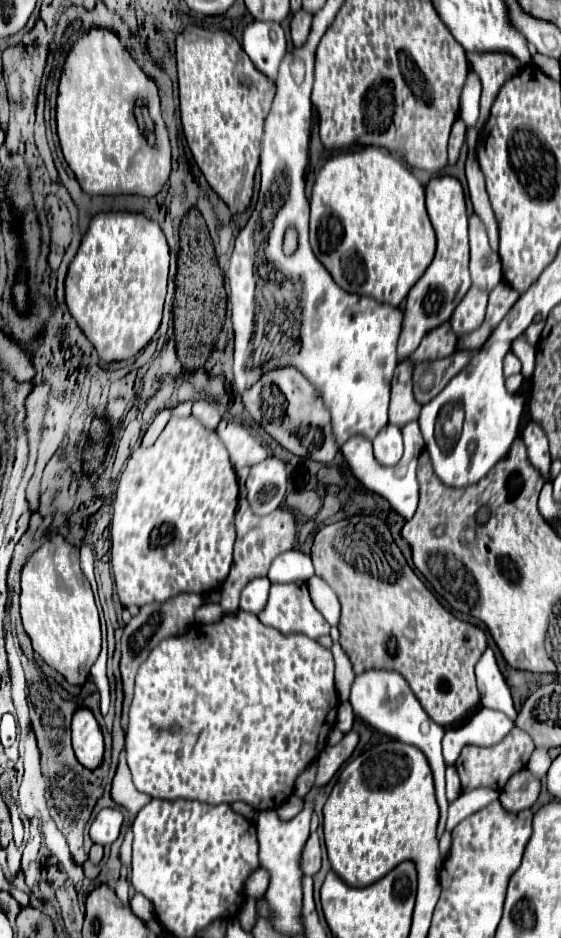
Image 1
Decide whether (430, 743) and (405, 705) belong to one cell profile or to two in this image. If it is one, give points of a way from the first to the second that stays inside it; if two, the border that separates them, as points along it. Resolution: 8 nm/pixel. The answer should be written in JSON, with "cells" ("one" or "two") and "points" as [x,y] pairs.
{"cells":"one","points":[[427,741],[407,728]]}

